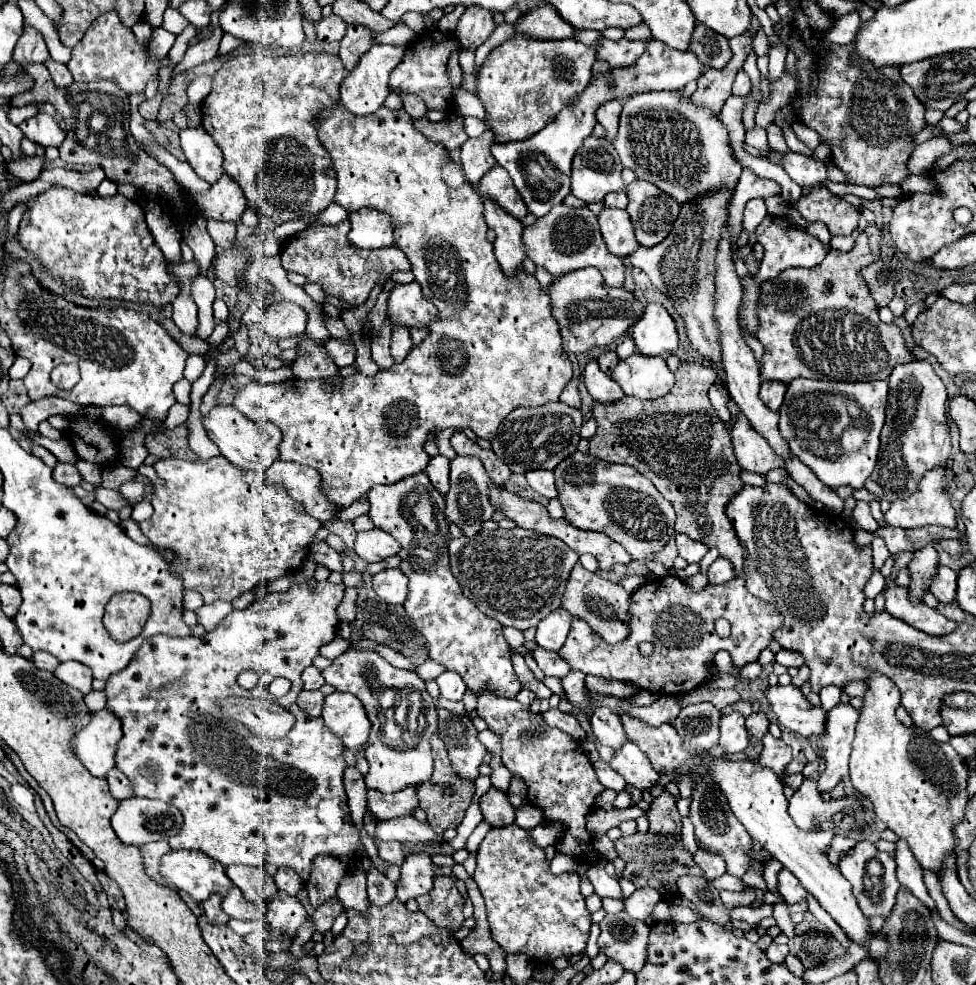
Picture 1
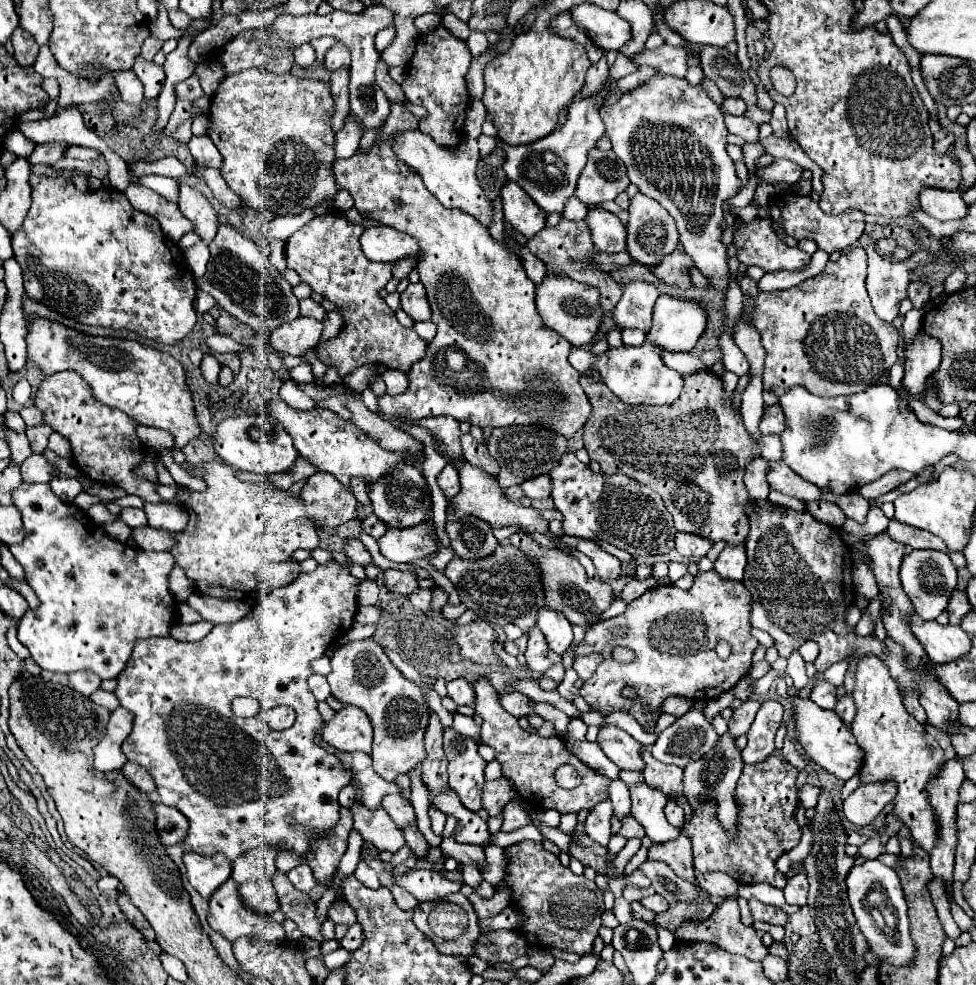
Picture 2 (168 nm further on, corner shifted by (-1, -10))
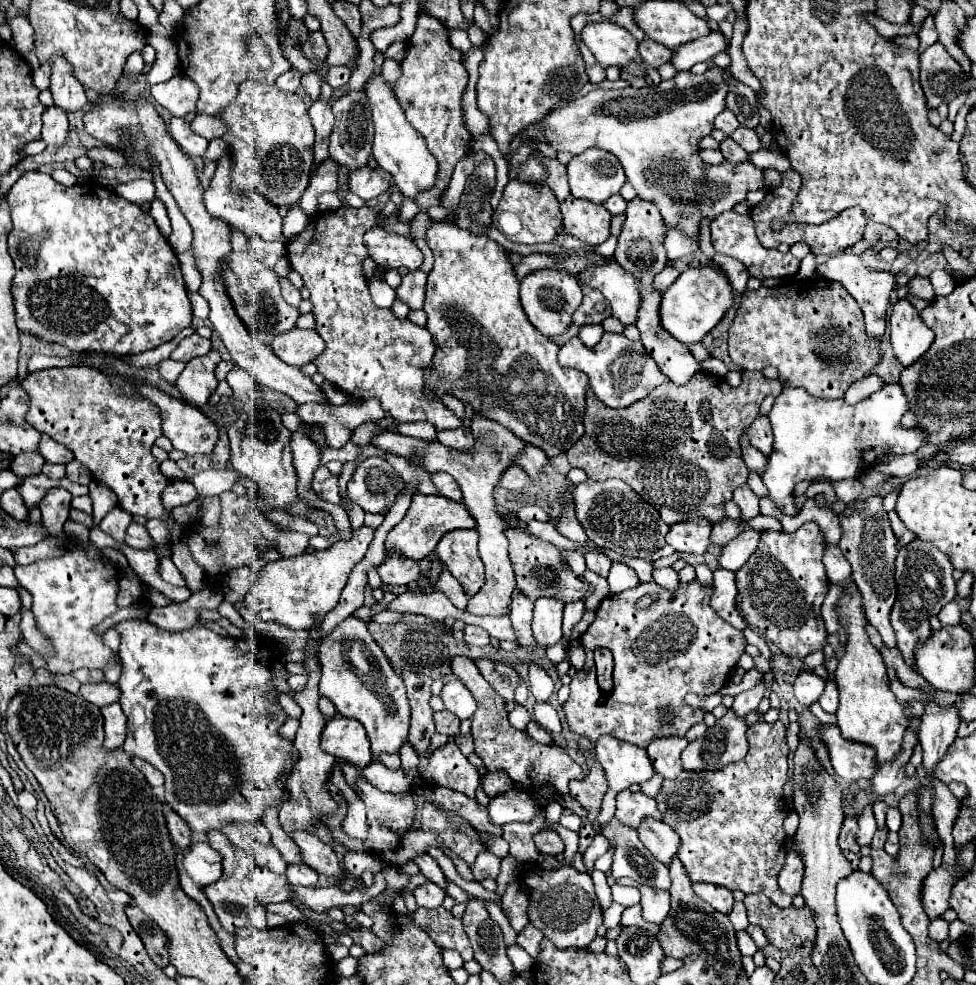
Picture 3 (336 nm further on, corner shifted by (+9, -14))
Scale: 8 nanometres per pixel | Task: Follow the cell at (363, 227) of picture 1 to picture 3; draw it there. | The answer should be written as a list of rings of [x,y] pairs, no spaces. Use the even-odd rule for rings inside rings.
[[[372,227],[364,235],[364,245],[368,249],[368,255],[374,259],[374,263],[382,269],[418,269],[424,261],[420,249],[412,243],[412,239],[390,233],[382,227]]]

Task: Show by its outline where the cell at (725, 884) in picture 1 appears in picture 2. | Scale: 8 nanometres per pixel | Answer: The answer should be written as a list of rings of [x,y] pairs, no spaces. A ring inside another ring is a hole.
[[[730,897],[730,899],[722,899],[716,907],[716,911],[702,922],[687,922],[684,921],[676,931],[674,935],[678,939],[684,939],[684,941],[710,941],[714,945],[720,945],[722,949],[726,951],[732,951],[732,953],[740,953],[752,961],[762,961],[766,955],[768,955],[768,947],[764,947],[764,943],[760,941],[760,937],[756,935],[754,929],[750,927],[744,927],[740,923],[740,909],[738,909],[738,903],[736,903],[736,897]]]

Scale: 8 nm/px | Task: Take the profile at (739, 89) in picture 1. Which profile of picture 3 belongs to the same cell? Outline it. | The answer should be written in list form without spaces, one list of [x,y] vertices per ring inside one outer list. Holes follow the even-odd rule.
[[[730,109],[722,111],[722,115],[718,115],[718,119],[714,121],[714,127],[716,127],[716,129],[720,129],[724,135],[732,135],[732,133],[736,131],[736,127],[738,127],[738,125],[740,125],[740,123],[738,123],[736,115],[734,115]]]

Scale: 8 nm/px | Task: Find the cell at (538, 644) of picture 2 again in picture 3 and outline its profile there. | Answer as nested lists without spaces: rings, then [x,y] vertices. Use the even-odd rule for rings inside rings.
[[[516,589],[512,595],[512,605],[510,605],[510,621],[512,621],[512,629],[518,637],[518,645],[528,651],[536,649],[536,641],[534,641],[532,629],[530,629],[532,609],[534,609],[532,599],[528,599],[522,591]]]

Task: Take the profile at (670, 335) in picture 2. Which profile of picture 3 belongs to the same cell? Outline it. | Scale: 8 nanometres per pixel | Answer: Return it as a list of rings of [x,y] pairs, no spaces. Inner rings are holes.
[[[698,267],[684,271],[666,289],[666,293],[662,295],[660,317],[662,317],[662,325],[666,327],[666,331],[670,331],[670,335],[674,335],[684,345],[690,345],[702,341],[702,337],[718,325],[718,321],[732,305],[734,305],[732,285],[724,275],[724,271],[716,267]]]

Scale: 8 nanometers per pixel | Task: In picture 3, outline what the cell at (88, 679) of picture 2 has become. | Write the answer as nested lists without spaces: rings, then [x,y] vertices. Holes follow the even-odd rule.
[[[78,669],[72,673],[80,683],[100,683],[104,679],[104,673],[98,669]]]

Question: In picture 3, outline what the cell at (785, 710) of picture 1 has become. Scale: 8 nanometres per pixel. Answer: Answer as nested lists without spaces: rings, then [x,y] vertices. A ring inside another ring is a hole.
[[[824,725],[820,735],[830,749],[830,759],[838,777],[846,781],[872,779],[874,771],[880,769],[874,747],[844,739],[836,725]]]

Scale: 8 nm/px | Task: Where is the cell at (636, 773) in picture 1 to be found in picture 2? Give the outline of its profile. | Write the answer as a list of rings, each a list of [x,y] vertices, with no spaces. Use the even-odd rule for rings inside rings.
[[[634,783],[628,787],[632,797],[632,815],[646,829],[646,835],[652,843],[664,843],[676,839],[680,831],[672,827],[664,815],[668,797],[648,783]]]

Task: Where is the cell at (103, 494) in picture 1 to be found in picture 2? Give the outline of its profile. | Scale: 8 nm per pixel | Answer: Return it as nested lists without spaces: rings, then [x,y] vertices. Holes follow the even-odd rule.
[[[124,507],[124,509],[120,509],[120,519],[126,525],[130,525],[132,529],[140,527],[140,525],[146,525],[146,513],[144,513],[144,509],[136,509],[136,507]]]

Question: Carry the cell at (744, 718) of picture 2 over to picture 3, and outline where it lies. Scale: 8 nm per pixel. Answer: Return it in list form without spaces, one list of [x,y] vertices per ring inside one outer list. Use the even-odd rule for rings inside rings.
[[[758,683],[758,685],[754,685],[752,689],[738,693],[738,695],[734,697],[734,705],[732,705],[732,709],[736,711],[736,715],[742,715],[742,717],[744,717],[744,715],[748,715],[750,711],[754,711],[754,709],[758,707],[760,699],[764,697],[764,691],[766,691],[766,685],[764,685],[764,683]]]

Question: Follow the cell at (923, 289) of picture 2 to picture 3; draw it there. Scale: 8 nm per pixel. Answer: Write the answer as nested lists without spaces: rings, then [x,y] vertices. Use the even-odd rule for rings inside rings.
[[[914,277],[914,279],[910,279],[908,287],[910,287],[912,295],[916,295],[916,297],[922,297],[922,299],[934,299],[935,297],[932,283],[928,277]]]

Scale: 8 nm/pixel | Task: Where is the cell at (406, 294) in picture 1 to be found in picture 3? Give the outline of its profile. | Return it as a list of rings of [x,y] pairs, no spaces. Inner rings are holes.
[[[410,271],[402,277],[402,283],[396,289],[396,293],[410,309],[422,309],[426,277],[428,277],[428,273],[424,273],[424,271]]]

